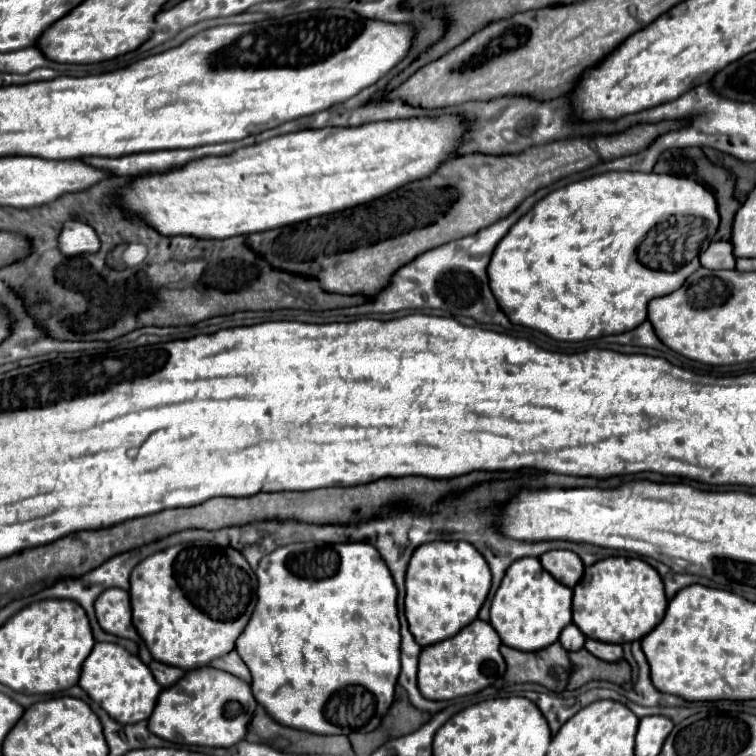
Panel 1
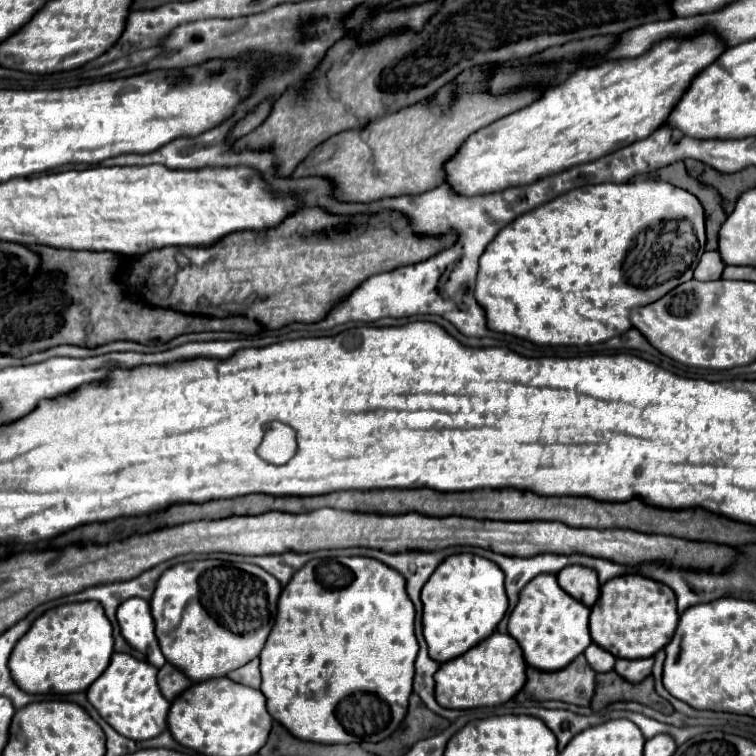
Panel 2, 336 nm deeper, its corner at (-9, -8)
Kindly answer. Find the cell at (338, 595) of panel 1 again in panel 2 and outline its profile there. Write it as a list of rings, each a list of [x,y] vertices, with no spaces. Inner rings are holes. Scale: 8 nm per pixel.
[[[327,557],[327,559],[311,559],[307,561],[293,577],[291,583],[287,583],[279,595],[279,611],[275,619],[275,627],[271,629],[267,643],[261,651],[261,675],[263,675],[263,685],[261,691],[267,697],[267,711],[271,713],[273,719],[277,719],[291,735],[297,739],[309,741],[305,737],[329,737],[329,741],[313,741],[313,743],[361,743],[361,741],[383,741],[389,737],[399,723],[403,721],[407,713],[407,703],[411,695],[411,685],[413,685],[413,673],[415,673],[415,657],[419,651],[415,631],[413,631],[413,621],[415,621],[415,609],[411,599],[407,597],[405,591],[405,579],[399,575],[395,569],[387,567],[385,563],[379,563],[377,559],[371,557]]]

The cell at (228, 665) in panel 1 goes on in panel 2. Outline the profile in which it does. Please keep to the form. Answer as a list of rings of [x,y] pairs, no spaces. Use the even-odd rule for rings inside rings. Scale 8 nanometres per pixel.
[[[253,659],[249,661],[247,665],[227,673],[229,679],[237,681],[237,683],[243,683],[247,687],[253,687],[253,689],[259,689],[261,687],[261,673],[259,673],[259,659]]]

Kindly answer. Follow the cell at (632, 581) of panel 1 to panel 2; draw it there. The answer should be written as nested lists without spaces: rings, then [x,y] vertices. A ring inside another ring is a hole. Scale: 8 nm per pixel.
[[[621,575],[601,587],[601,595],[591,607],[589,629],[595,645],[623,659],[653,657],[663,649],[677,629],[677,603],[675,593],[659,581],[641,575]]]

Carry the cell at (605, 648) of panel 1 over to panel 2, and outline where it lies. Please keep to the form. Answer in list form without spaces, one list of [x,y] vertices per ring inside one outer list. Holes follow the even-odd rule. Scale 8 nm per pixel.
[[[651,657],[649,659],[617,659],[615,663],[615,671],[631,683],[643,681],[651,673],[651,667],[653,667]]]

